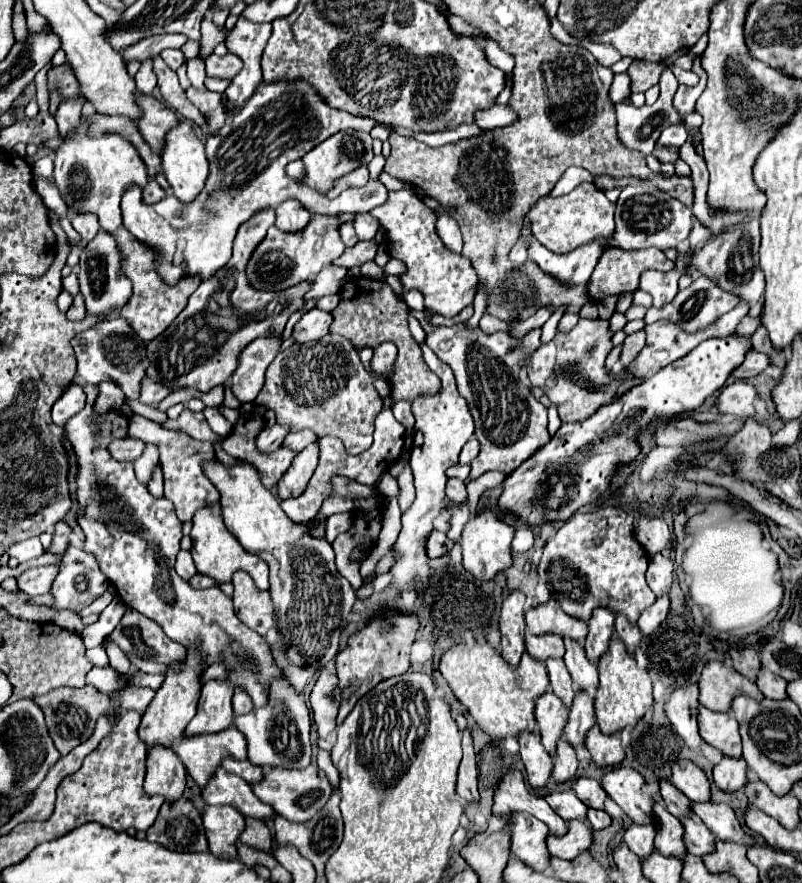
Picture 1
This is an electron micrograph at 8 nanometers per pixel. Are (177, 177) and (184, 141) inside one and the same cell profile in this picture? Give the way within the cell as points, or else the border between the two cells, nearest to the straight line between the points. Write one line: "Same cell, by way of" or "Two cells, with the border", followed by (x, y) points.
Same cell, by way of (185, 159)

